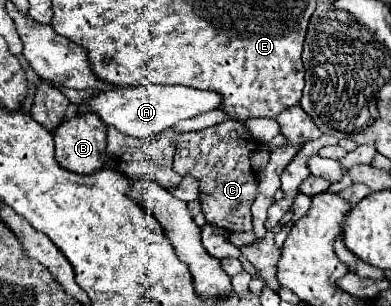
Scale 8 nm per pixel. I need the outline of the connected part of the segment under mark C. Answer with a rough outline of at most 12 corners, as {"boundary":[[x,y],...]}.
{"boundary":[[235,120],[177,138],[209,224],[253,230],[255,138]]}

